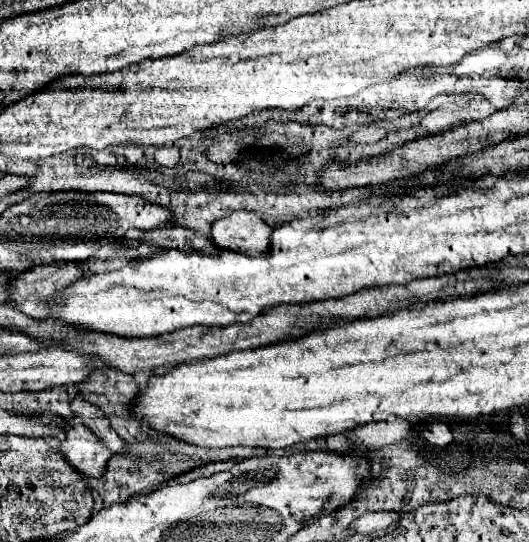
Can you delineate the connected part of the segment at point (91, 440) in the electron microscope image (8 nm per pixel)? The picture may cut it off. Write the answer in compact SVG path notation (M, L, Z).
M84 424L72 426L64 440L60 442L60 452L66 460L86 476L100 478L106 472L108 460L114 456L92 430L86 430Z

